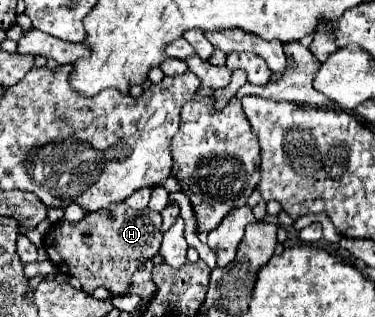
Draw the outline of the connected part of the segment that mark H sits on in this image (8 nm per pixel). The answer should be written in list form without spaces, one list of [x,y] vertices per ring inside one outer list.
[[[124,201],[114,203],[112,207],[92,211],[84,219],[70,223],[58,221],[50,227],[44,237],[44,249],[54,263],[54,267],[68,275],[76,277],[82,283],[82,289],[94,293],[96,287],[106,287],[114,295],[122,295],[128,289],[132,273],[140,263],[152,259],[162,241],[162,217],[156,211],[132,211]]]

